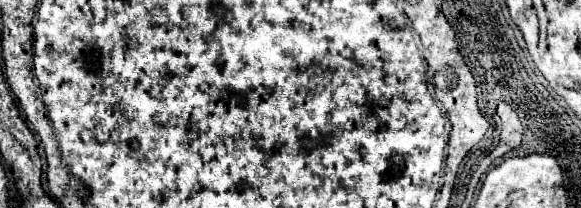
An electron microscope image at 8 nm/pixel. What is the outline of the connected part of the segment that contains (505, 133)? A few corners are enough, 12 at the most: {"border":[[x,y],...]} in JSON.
{"border":[[510,104],[496,106],[496,134],[518,148],[522,122]]}

